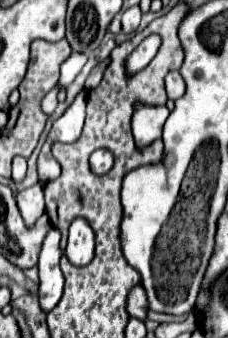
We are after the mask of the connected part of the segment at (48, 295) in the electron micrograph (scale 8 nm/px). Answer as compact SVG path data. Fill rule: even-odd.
M55 227L48 232L48 236L44 238L42 244L42 252L40 252L40 262L38 262L38 270L40 270L40 306L42 310L50 312L64 290L64 276L60 270L60 240L61 232Z

